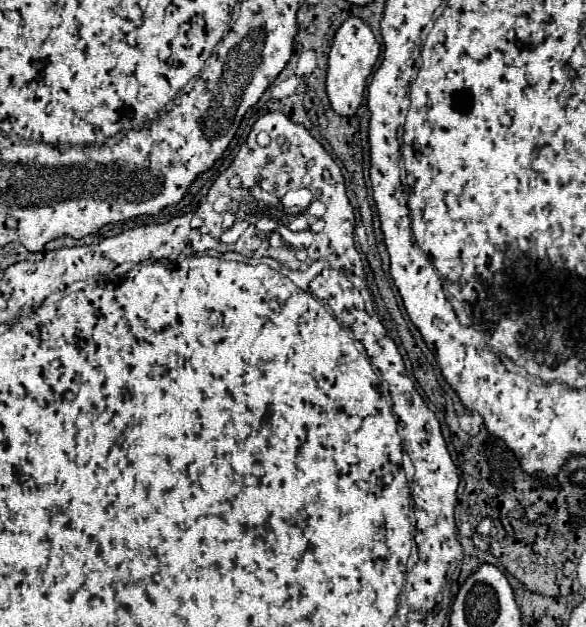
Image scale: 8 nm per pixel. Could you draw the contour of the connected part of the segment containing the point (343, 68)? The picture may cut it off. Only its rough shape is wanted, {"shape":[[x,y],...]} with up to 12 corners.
{"shape":[[361,18],[335,32],[327,96],[353,116],[381,46]]}

